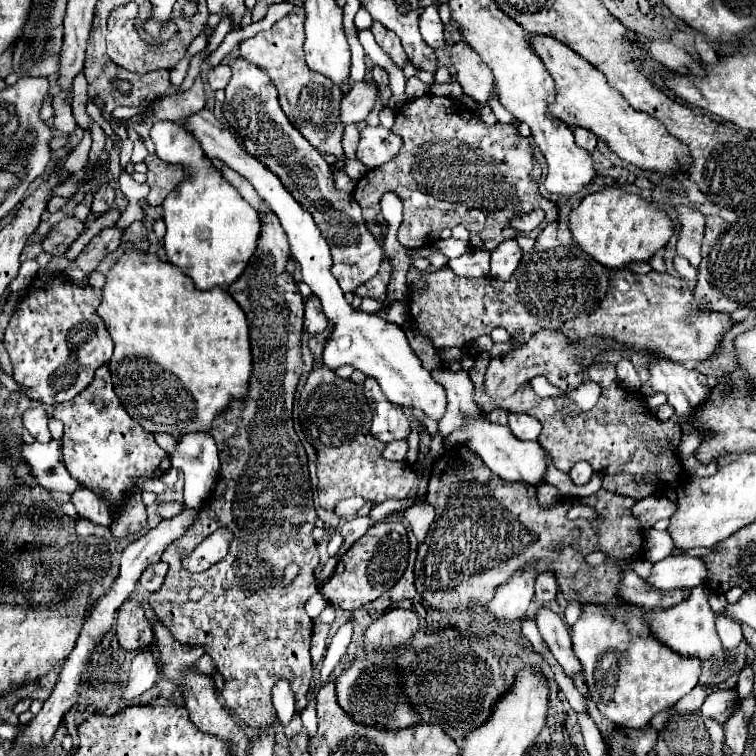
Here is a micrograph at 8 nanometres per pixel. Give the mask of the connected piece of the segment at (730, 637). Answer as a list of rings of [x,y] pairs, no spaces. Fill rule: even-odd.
[[[718,617],[716,619],[716,627],[718,627],[718,635],[720,641],[724,641],[724,647],[728,649],[736,649],[742,641],[742,631],[740,625],[736,621],[730,621],[726,617]]]

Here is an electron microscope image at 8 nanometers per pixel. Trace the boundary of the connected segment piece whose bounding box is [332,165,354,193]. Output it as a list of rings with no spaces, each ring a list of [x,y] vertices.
[[[332,165],[332,169],[334,169],[334,181],[336,181],[336,187],[338,189],[342,189],[342,191],[348,191],[348,193],[352,193],[352,179],[342,171],[342,169],[336,169],[336,165]]]

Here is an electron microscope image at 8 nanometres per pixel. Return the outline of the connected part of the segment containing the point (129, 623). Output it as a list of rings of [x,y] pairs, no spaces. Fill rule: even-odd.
[[[128,599],[116,617],[116,637],[120,647],[126,651],[140,651],[144,645],[150,645],[154,633],[150,621],[144,615],[144,607],[136,599]]]

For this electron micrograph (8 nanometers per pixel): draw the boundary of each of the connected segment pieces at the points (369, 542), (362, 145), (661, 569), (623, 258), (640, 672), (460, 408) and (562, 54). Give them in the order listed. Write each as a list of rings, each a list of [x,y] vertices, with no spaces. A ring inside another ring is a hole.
[[[378,523],[368,529],[366,537],[358,539],[338,561],[332,577],[322,583],[322,593],[328,603],[352,611],[376,601],[382,593],[392,589],[402,577],[408,561],[408,537],[402,523]]]
[[[364,127],[360,131],[360,143],[358,143],[358,159],[368,167],[376,169],[382,163],[388,163],[402,147],[400,137],[396,137],[392,131],[378,127]]]
[[[670,555],[652,567],[648,583],[656,589],[692,589],[704,585],[708,565],[702,557]]]
[[[616,187],[604,189],[600,193],[586,195],[580,201],[580,205],[570,211],[568,227],[570,227],[570,233],[572,233],[574,241],[576,241],[576,245],[580,249],[584,249],[584,253],[588,253],[594,261],[600,261],[600,265],[604,265],[608,269],[624,269],[634,261],[650,261],[652,255],[656,251],[660,251],[674,233],[674,223],[670,221],[670,217],[664,211],[656,209],[652,203],[648,203],[640,195],[624,193],[624,191],[616,189]]]
[[[588,605],[578,623],[572,625],[572,645],[576,657],[580,657],[580,663],[584,667],[584,679],[590,689],[592,701],[598,705],[600,713],[606,719],[620,727],[646,727],[658,711],[668,709],[670,705],[678,703],[686,693],[690,693],[700,677],[698,659],[684,659],[648,635],[648,627],[644,625],[642,611],[638,607],[632,607],[630,611],[622,609],[622,613],[618,613],[616,617],[606,617],[600,605]]]
[[[436,367],[432,369],[434,381],[438,381],[448,395],[448,407],[446,415],[438,423],[438,429],[442,433],[442,441],[448,441],[448,435],[456,431],[462,425],[462,415],[472,413],[480,415],[482,411],[474,403],[474,385],[466,371],[450,371],[448,367]]]
[[[528,35],[528,41],[556,83],[556,99],[552,105],[548,105],[554,117],[558,117],[570,127],[574,125],[592,131],[596,137],[606,141],[606,145],[620,159],[642,169],[674,173],[680,169],[678,163],[690,161],[684,143],[674,139],[666,131],[666,127],[652,115],[632,109],[626,103],[626,99],[614,87],[608,85],[606,77],[596,67],[592,67],[586,59],[582,59],[578,53],[574,53],[554,37]]]

